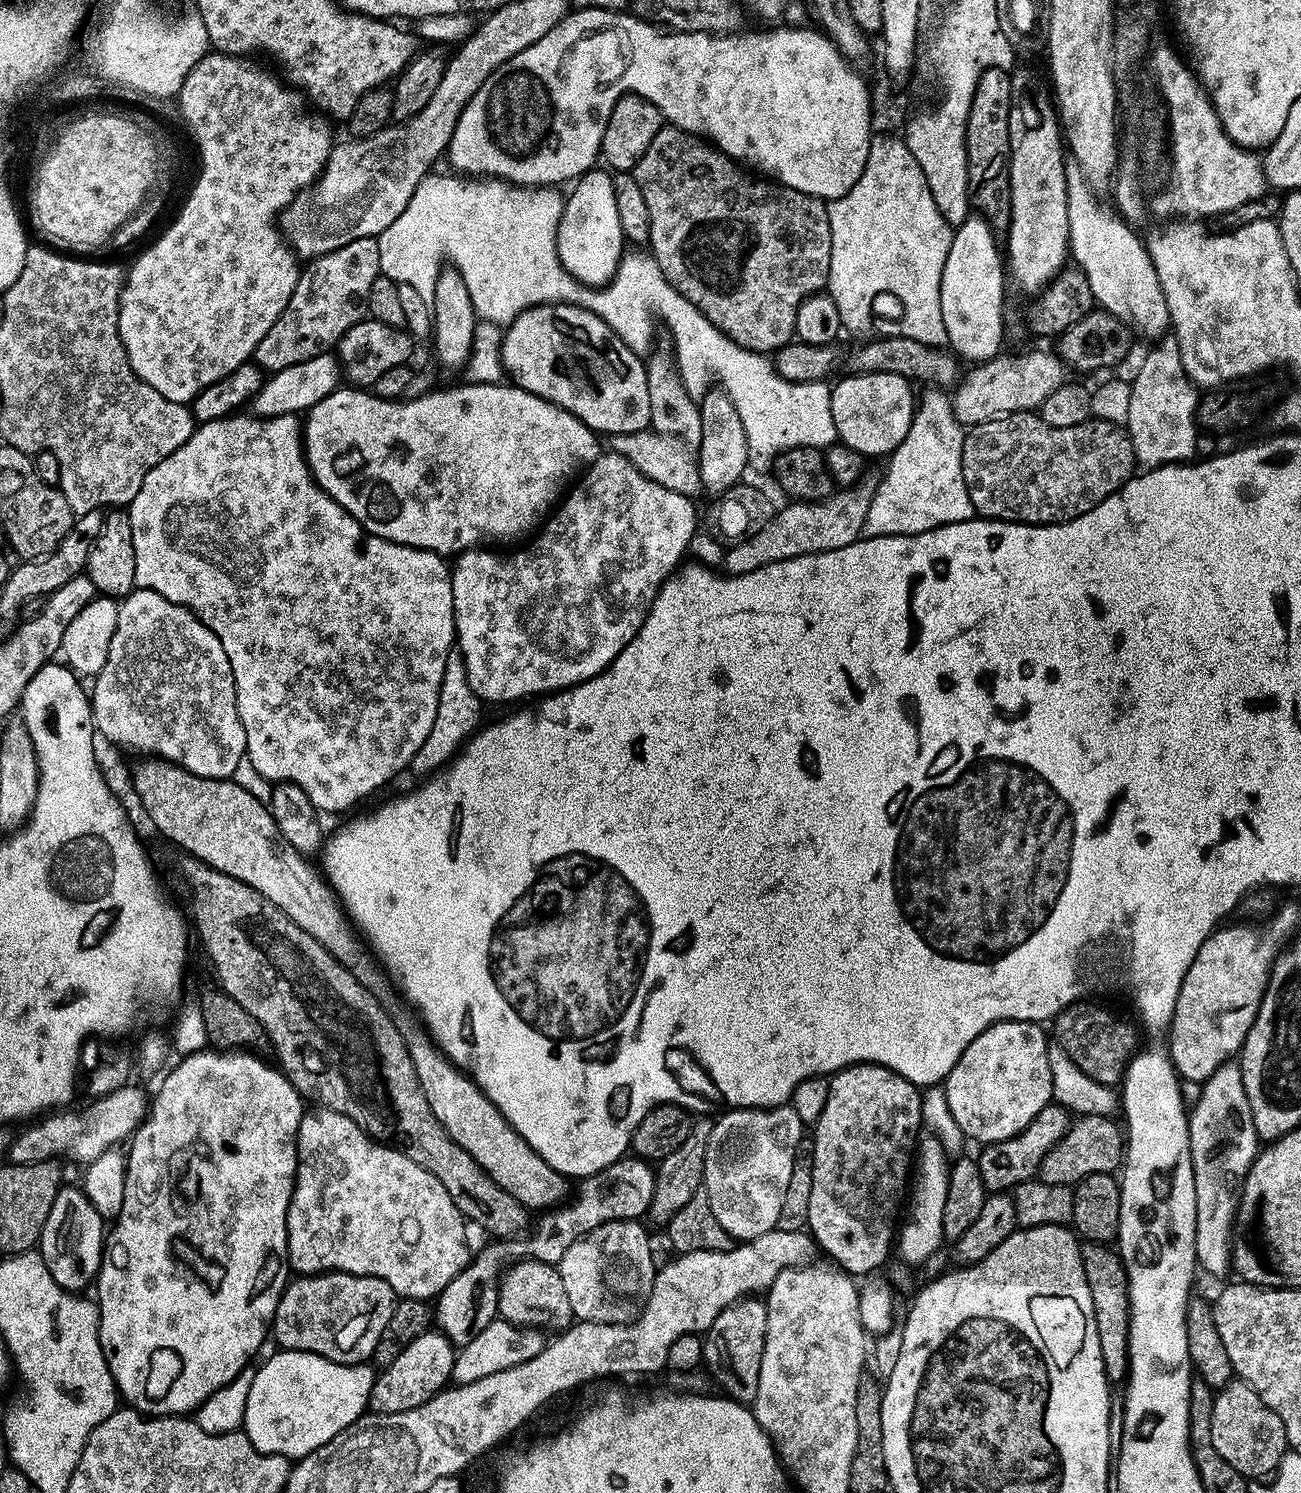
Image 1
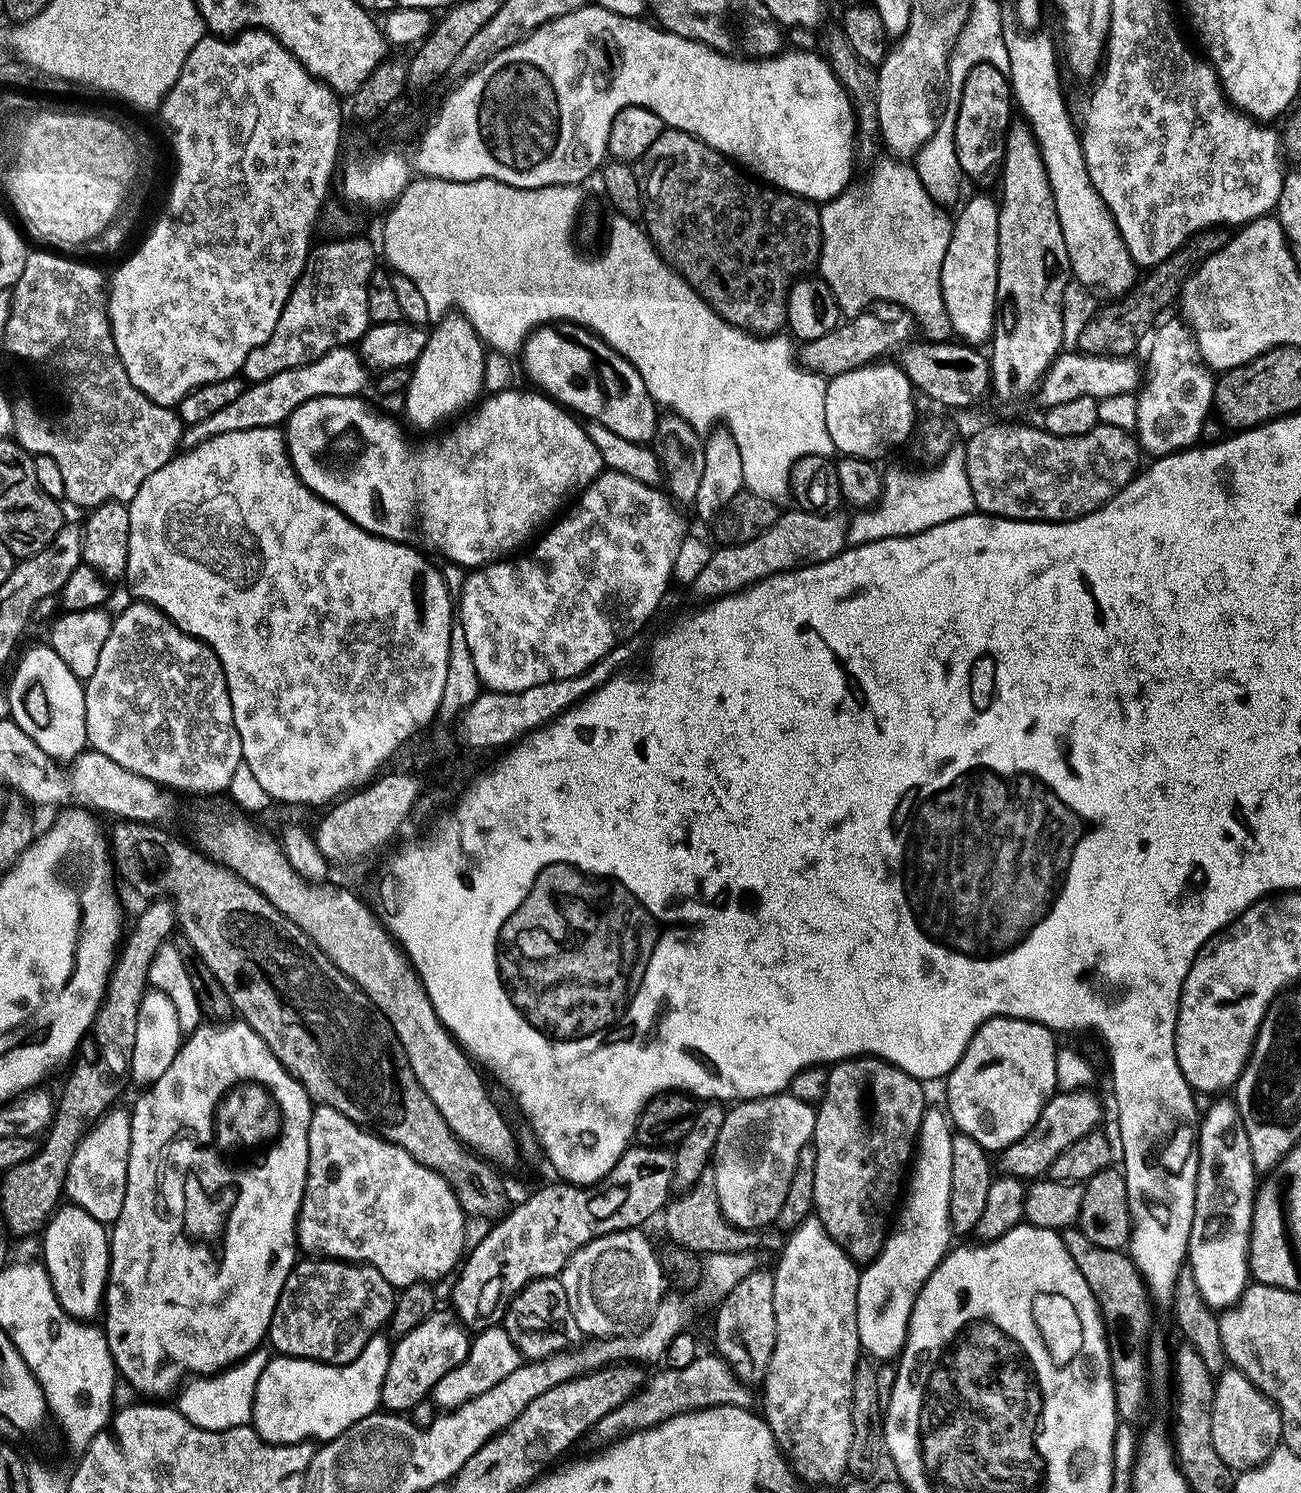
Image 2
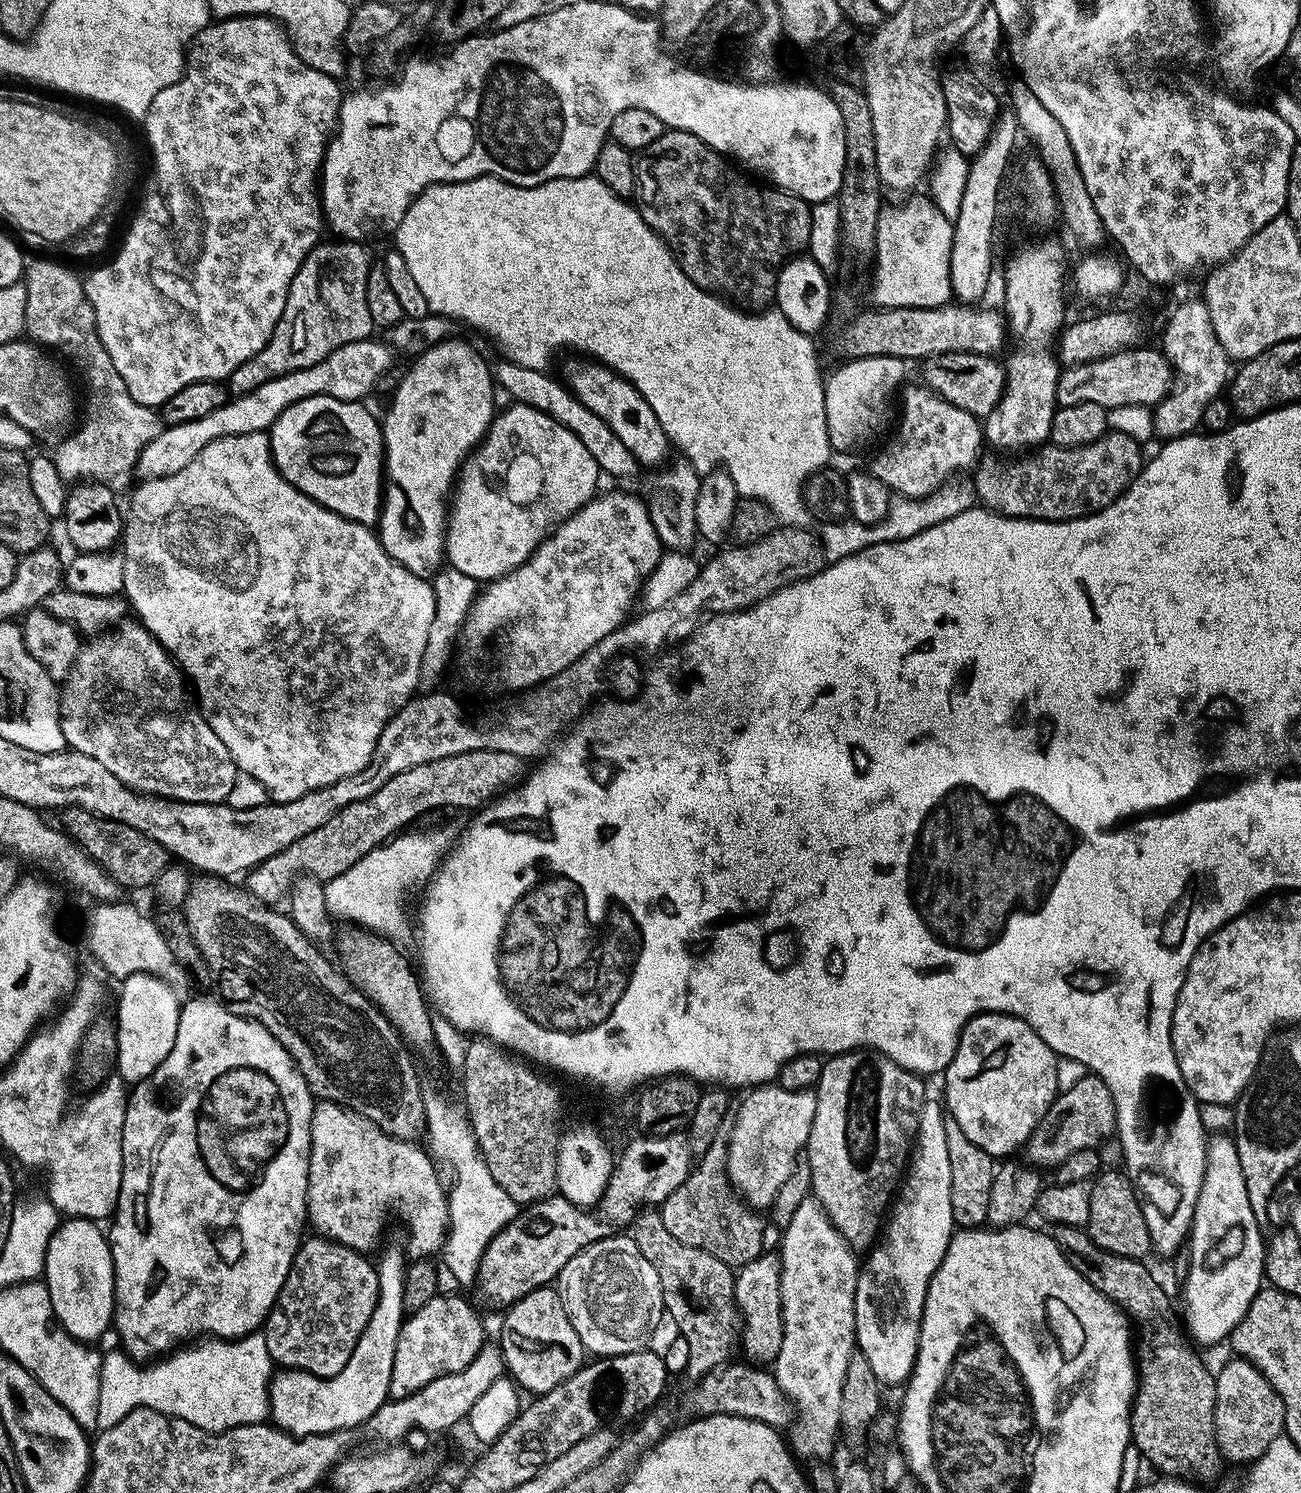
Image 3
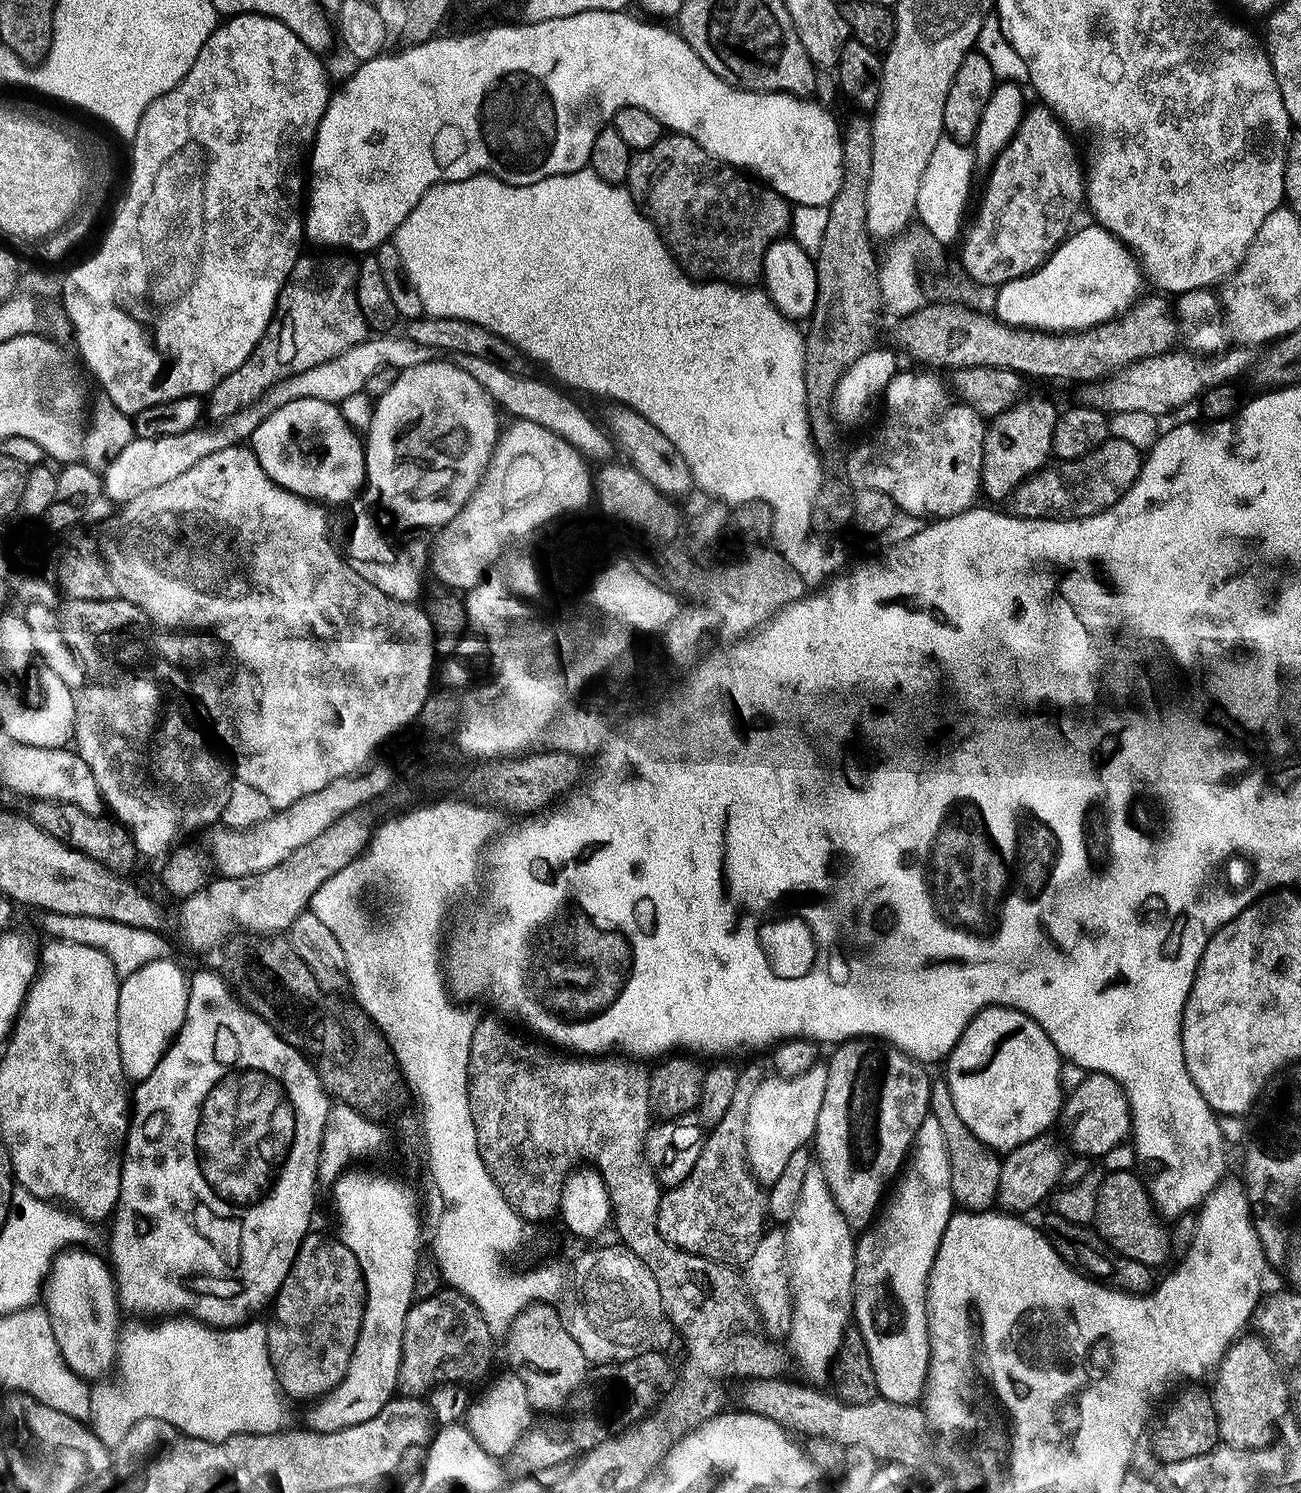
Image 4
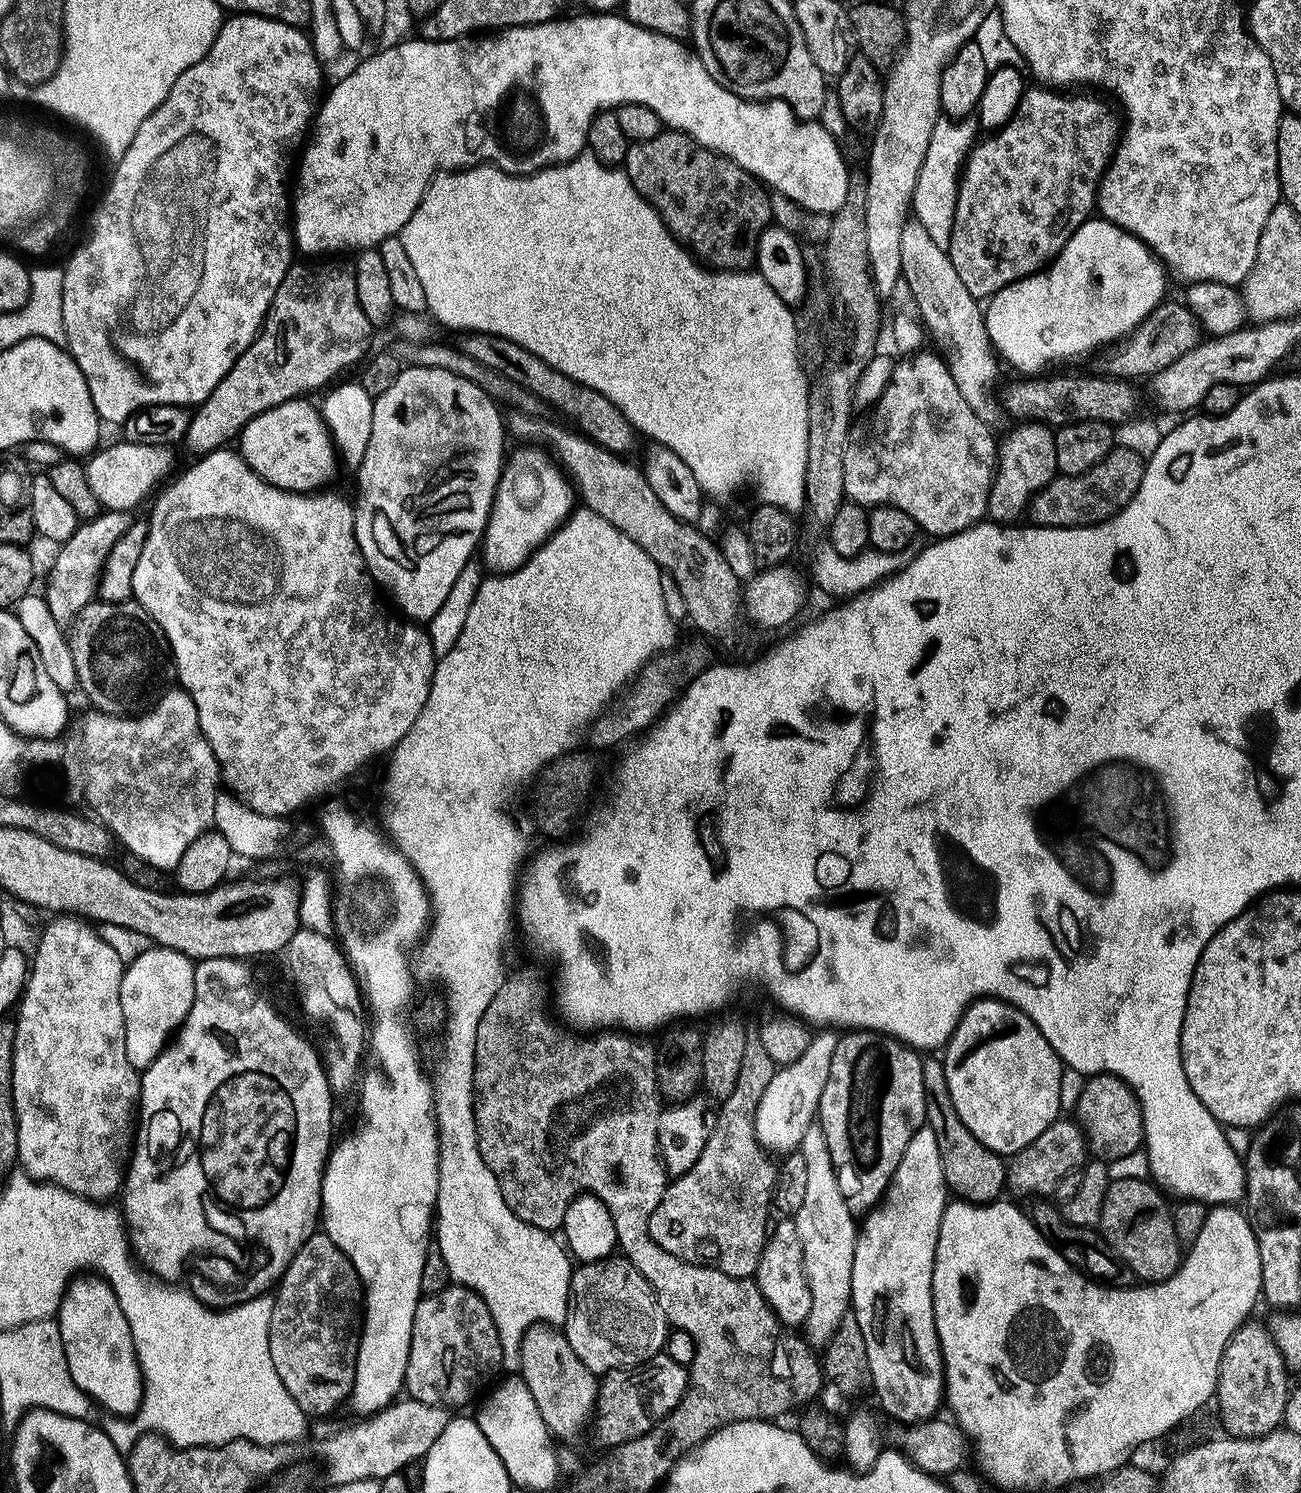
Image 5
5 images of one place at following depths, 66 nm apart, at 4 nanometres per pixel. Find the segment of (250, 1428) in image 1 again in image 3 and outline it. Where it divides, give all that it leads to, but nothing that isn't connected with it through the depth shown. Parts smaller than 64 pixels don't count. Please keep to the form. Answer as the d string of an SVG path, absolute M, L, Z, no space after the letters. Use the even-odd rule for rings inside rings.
M403 1251L400 1252L388 1252L378 1260L380 1275L378 1306L370 1316L366 1330L362 1330L362 1338L358 1338L358 1346L354 1346L354 1354L350 1354L350 1362L346 1362L346 1366L342 1366L338 1374L325 1378L309 1372L280 1370L273 1375L268 1390L268 1406L270 1420L275 1427L281 1428L291 1436L327 1436L330 1432L356 1430L359 1424L360 1427L367 1425L368 1419L389 1399L390 1370L394 1370L394 1346L398 1342L400 1327L404 1325L406 1319L404 1310L406 1256Z

